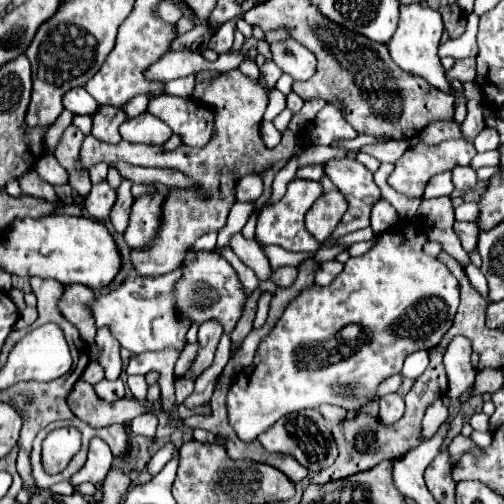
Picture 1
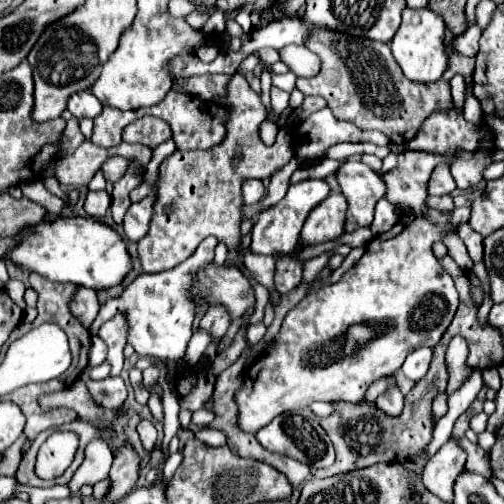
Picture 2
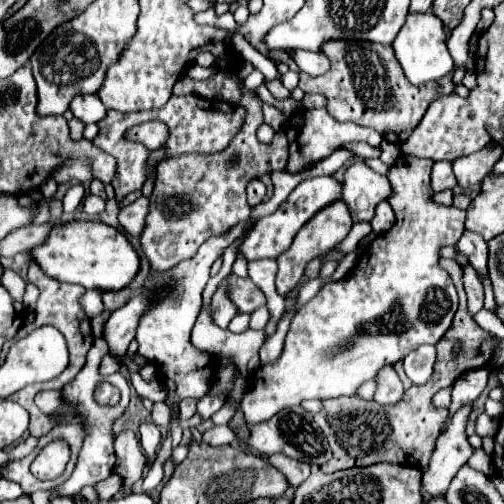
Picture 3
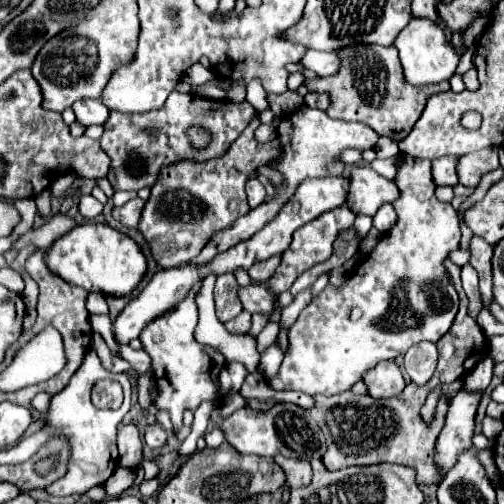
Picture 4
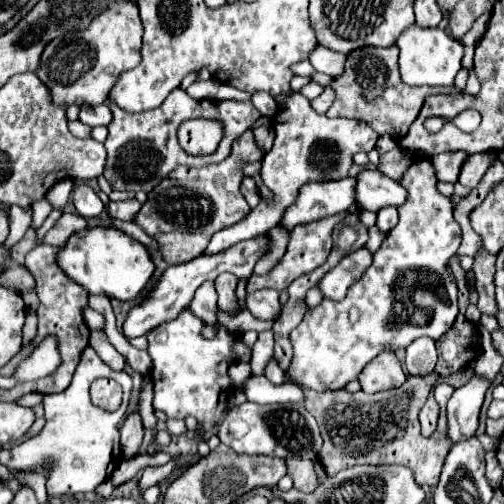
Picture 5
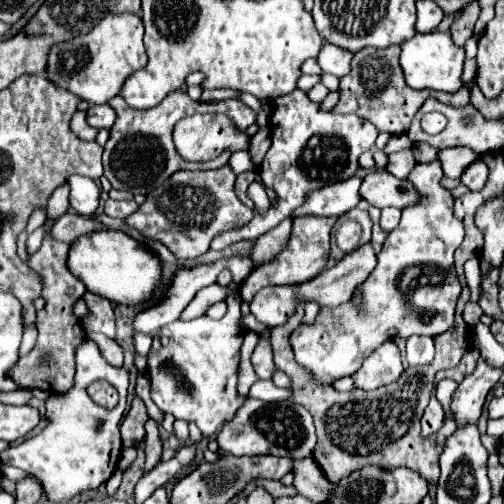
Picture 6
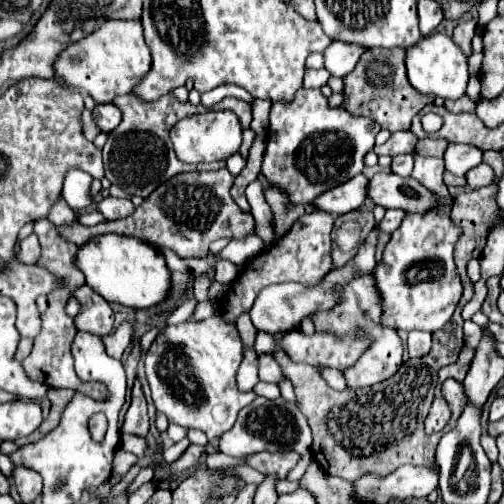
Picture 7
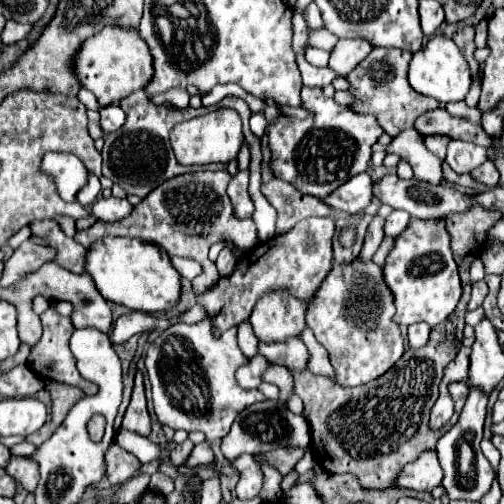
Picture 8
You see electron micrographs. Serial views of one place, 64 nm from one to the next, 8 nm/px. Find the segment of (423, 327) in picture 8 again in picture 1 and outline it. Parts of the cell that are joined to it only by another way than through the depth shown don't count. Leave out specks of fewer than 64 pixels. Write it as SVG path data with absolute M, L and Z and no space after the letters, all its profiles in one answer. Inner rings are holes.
M418 350L418 352L412 352L412 354L404 360L402 376L416 380L426 368L428 368L428 350Z

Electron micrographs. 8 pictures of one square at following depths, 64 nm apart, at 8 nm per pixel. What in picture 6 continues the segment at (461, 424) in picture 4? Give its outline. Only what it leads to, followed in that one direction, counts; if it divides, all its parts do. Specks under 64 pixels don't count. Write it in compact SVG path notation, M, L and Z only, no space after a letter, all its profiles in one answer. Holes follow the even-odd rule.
M482 356L478 358L474 372L460 382L452 398L452 410L454 410L458 426L468 422L474 422L474 424L478 422L486 394L494 388L500 376L502 376L502 368L490 366Z

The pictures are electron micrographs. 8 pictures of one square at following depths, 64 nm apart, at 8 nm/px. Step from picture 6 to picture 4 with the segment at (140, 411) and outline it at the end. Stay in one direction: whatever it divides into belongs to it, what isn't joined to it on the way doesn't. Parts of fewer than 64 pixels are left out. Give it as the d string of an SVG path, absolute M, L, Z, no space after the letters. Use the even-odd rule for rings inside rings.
M126 424L118 430L118 450L120 450L120 464L122 466L140 466L144 456L142 456L142 434L138 430L138 426L134 424Z

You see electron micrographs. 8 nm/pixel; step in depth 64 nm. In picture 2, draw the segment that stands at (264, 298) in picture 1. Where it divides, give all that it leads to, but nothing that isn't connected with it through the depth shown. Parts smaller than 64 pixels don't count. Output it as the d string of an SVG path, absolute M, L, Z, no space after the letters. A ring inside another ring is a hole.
M256 324L256 326L248 326L246 328L246 348L252 348L256 344L262 342L266 334L266 326L264 324Z

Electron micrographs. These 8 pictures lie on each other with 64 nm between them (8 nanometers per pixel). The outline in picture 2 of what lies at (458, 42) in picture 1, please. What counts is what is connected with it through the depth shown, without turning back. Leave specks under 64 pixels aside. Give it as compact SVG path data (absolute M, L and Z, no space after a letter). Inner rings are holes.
M474 23L474 28L466 30L466 36L459 36L454 41L454 50L459 54L468 54L469 57L476 56L476 48L478 48L478 38L480 38L480 28L478 24ZM478 32L478 36L476 36Z

